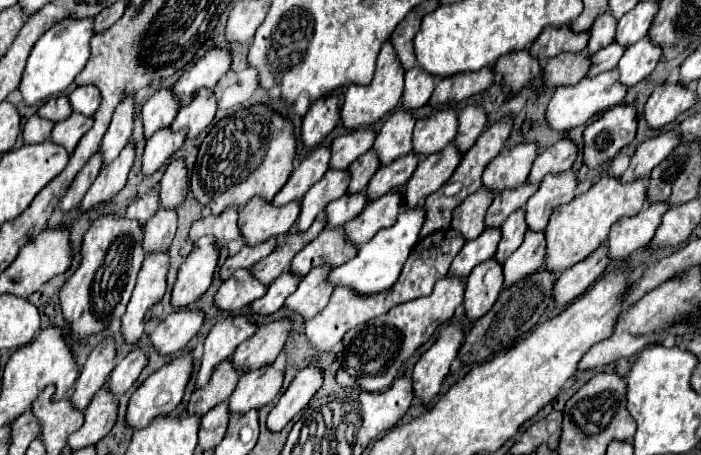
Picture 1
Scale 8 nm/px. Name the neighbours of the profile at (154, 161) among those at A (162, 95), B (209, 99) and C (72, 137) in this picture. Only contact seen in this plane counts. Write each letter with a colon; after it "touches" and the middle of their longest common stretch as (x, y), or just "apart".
A: touches (157, 130)
B: touches (180, 129)
C: apart

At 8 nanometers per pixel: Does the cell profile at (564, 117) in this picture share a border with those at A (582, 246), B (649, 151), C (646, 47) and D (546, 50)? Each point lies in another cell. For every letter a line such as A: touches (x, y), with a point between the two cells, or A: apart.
A: apart
B: apart
C: touches (619, 78)
D: apart

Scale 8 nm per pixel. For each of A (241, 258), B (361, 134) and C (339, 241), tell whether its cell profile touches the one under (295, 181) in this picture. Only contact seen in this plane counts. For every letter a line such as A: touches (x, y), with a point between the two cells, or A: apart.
A: apart
B: touches (330, 157)
C: apart

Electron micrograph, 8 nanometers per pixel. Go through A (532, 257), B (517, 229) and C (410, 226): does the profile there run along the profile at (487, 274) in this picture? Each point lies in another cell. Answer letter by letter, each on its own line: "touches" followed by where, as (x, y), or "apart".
A: touches (503, 276)
B: touches (497, 261)
C: apart

